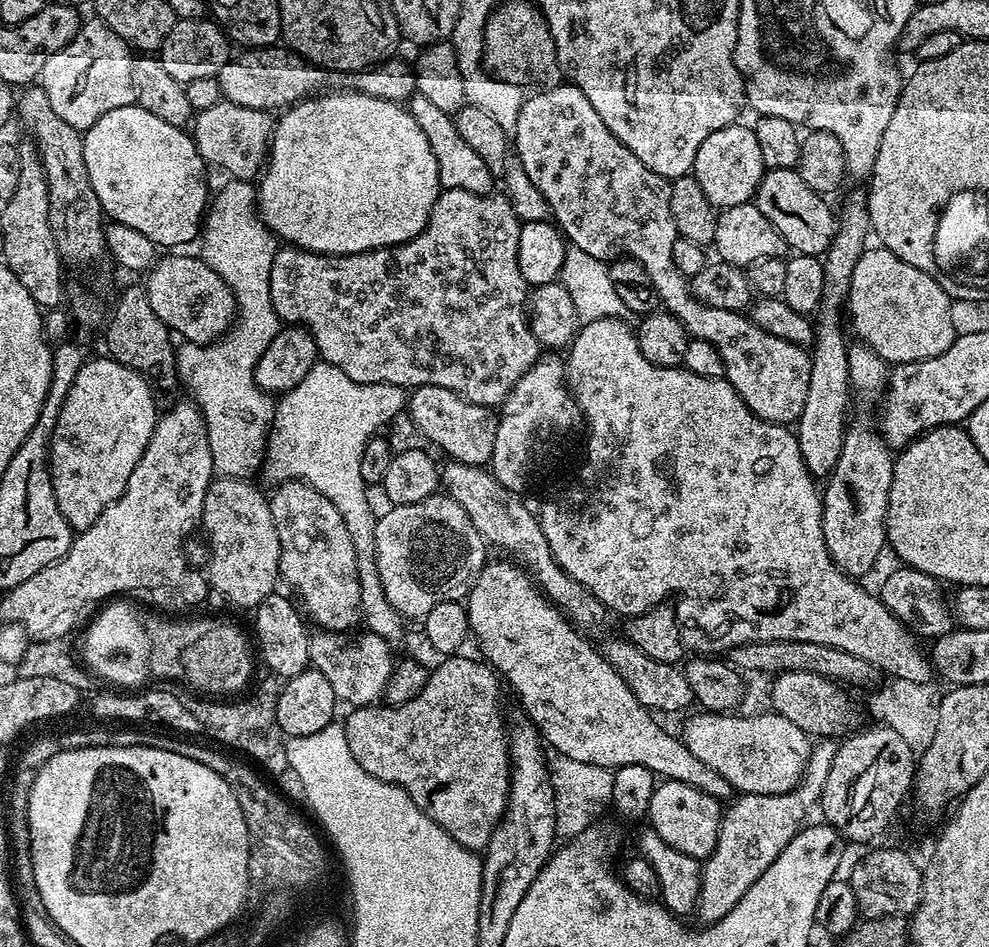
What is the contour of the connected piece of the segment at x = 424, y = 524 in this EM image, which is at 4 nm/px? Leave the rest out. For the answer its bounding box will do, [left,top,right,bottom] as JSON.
[374,494,486,618]

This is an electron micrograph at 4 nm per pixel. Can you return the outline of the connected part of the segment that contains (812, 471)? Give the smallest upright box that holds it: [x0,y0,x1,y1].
[794,191,871,478]

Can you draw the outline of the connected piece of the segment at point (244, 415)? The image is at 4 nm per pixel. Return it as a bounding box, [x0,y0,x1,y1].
[176,178,282,478]

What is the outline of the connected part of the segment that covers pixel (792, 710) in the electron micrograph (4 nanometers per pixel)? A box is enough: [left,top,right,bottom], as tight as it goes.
[771,672,861,738]

